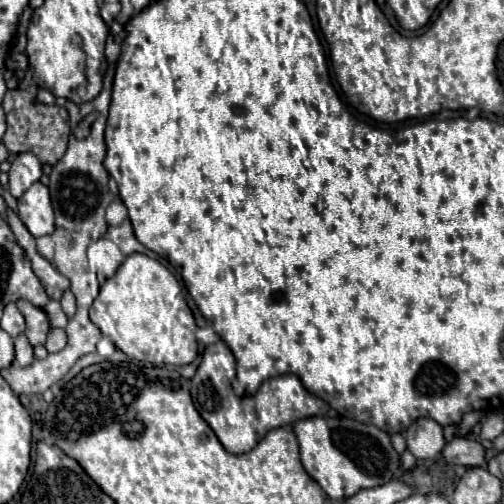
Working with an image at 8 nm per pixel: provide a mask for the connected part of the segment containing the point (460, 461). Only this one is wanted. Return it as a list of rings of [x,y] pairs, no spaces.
[[[457,437],[445,445],[443,455],[453,465],[467,465],[477,467],[485,463],[485,447],[479,441],[471,441],[465,437]]]

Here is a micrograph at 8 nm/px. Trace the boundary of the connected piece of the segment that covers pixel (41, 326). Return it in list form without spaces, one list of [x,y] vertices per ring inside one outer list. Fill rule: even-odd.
[[[19,299],[19,301],[17,301],[17,309],[21,311],[21,315],[23,315],[25,321],[27,321],[25,335],[27,335],[27,339],[31,341],[31,345],[33,345],[33,347],[45,345],[47,333],[49,333],[49,329],[51,329],[45,311],[43,311],[41,307],[33,307],[33,305],[31,305],[29,301],[25,301],[25,299]]]

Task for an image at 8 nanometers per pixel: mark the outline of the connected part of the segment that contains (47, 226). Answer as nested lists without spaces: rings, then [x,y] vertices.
[[[33,183],[25,195],[17,199],[17,213],[33,237],[51,235],[55,231],[55,217],[49,199],[49,189],[43,183]]]

